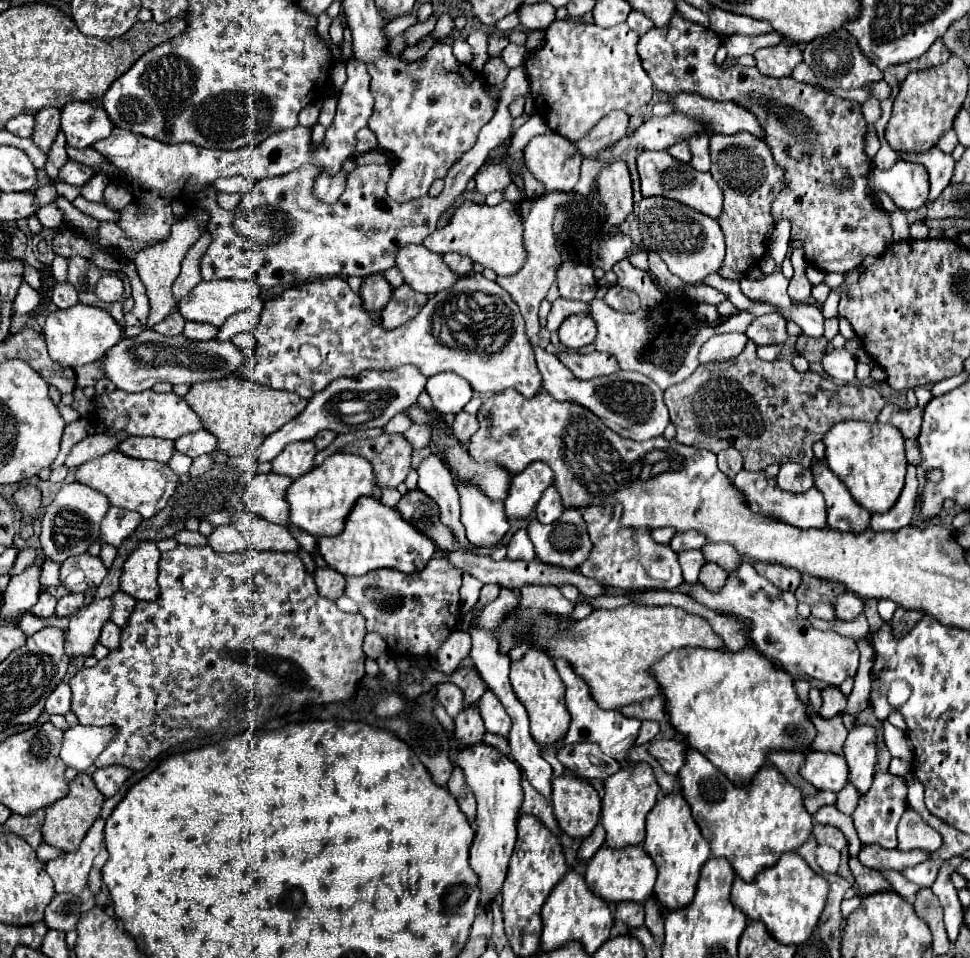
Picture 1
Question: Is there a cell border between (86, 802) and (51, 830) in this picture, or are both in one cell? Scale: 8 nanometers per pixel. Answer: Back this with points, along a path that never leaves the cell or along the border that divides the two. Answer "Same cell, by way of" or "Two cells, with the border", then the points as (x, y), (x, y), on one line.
Same cell, by way of (68, 809)

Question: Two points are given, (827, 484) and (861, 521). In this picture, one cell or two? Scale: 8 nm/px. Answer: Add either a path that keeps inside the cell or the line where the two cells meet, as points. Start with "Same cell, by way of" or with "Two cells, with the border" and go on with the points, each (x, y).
Same cell, by way of (842, 505)

